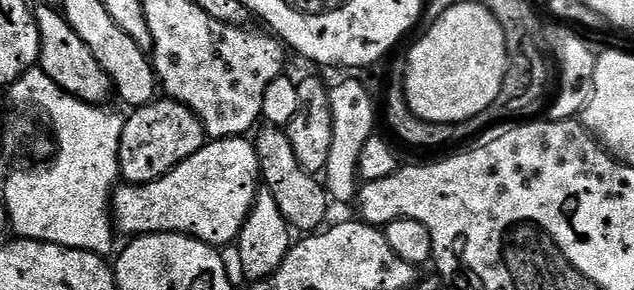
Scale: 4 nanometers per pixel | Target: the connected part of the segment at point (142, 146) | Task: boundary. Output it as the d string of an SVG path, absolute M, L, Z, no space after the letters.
M168 98L154 99L153 103L145 104L142 108L134 108L125 116L125 125L123 126L123 134L121 135L121 141L119 142L119 154L117 155L119 162L121 163L120 179L127 184L150 184L153 180L158 180L160 176L165 176L170 170L172 170L172 168L178 168L187 158L191 158L191 154L195 154L199 151L206 142L207 137L205 134L205 128L201 125L199 117L197 117L190 108L183 106L177 100L171 100Z

